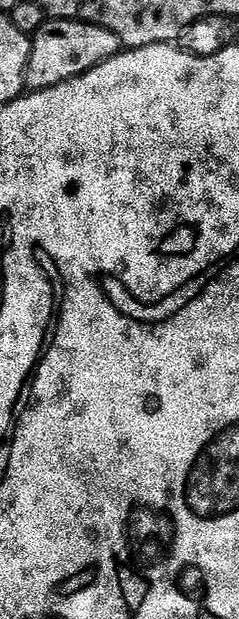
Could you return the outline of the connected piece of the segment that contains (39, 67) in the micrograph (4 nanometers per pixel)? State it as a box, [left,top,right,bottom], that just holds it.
[24,18,122,91]

